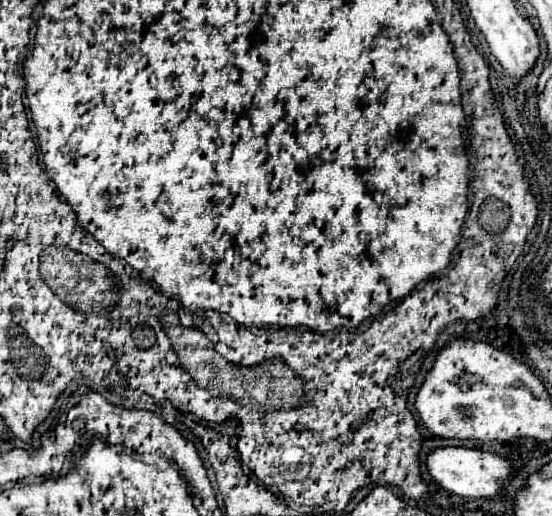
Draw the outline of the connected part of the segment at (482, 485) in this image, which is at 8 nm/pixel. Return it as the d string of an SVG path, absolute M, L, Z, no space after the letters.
M445 446L445 448L435 448L427 454L425 460L429 476L449 494L457 496L467 496L467 498L493 498L497 496L501 488L501 480L507 478L513 472L511 462L489 454L481 450L471 450L471 448L459 448L459 446Z

